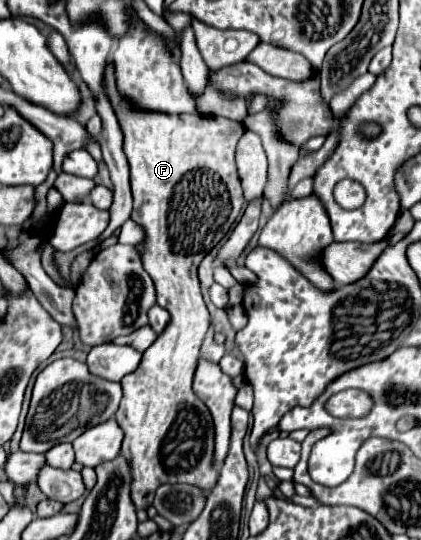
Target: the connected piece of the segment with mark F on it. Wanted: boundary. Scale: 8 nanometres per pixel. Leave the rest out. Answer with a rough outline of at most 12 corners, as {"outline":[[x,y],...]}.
{"outline":[[105,66],[171,322],[121,380],[131,500],[211,490],[197,268],[243,210],[237,120],[137,110]]}

